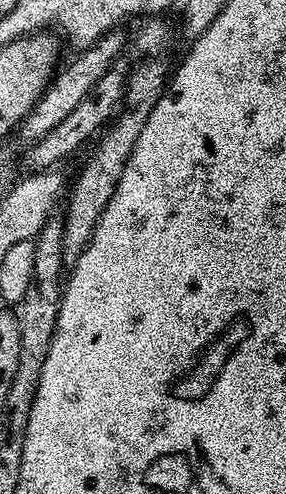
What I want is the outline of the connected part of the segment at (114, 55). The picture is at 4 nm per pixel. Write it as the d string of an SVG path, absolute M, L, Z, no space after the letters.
M115 28L100 40L96 40L86 50L77 51L73 55L75 58L71 60L70 67L67 70L59 69L55 73L30 115L22 121L20 134L30 138L29 140L37 140L43 138L48 132L52 132L52 128L56 128L56 124L60 124L60 120L64 120L76 108L76 104L80 104L80 100L84 100L84 96L88 96L88 92L96 88L100 76L104 76L104 72L111 70L121 59L118 57L122 54L122 32L121 29Z

